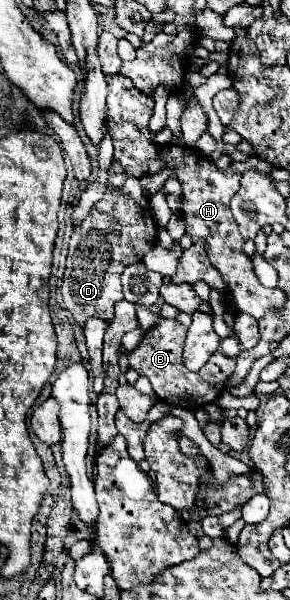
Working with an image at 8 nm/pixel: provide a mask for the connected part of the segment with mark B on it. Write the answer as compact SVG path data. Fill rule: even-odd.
M161 318L157 322L157 326L153 326L149 332L145 332L141 346L135 352L131 352L127 358L129 358L129 366L133 370L137 370L137 374L147 376L151 380L153 390L159 396L159 400L163 400L171 406L199 410L201 406L213 402L221 394L225 380L235 370L235 360L227 358L221 352L215 352L199 372L191 372L185 368L183 356L181 356L183 354L183 340L185 340L185 326L181 326L175 320Z

